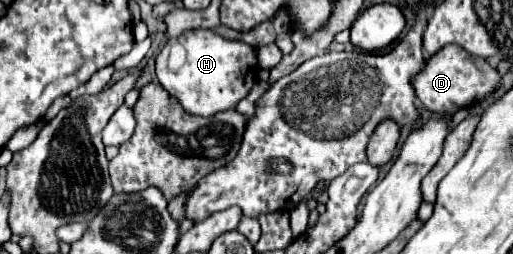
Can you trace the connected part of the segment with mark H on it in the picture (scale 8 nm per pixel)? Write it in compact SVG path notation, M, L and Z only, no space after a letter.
M211 30L183 32L177 38L169 38L165 48L157 56L157 80L159 84L181 102L189 114L213 116L217 112L233 110L257 82L259 62L257 50L245 42L227 40Z

